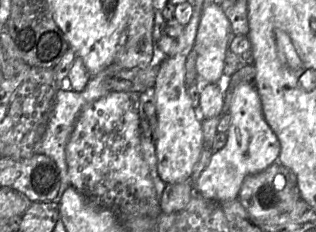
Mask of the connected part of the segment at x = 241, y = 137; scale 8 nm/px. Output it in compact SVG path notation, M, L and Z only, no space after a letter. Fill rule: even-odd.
M242 82L233 89L228 113L231 120L227 142L212 154L208 165L194 183L196 194L218 204L238 198L244 179L277 162L281 149L276 134L264 117L262 101L254 84Z

